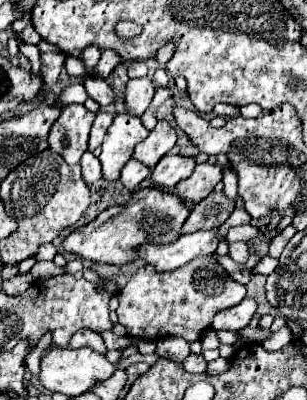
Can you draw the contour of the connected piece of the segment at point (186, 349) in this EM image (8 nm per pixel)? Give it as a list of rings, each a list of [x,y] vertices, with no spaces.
[[[180,337],[158,339],[156,345],[158,345],[156,347],[156,353],[160,357],[170,359],[170,361],[178,361],[178,363],[182,363],[188,357],[188,353],[190,353],[190,345],[184,339],[180,339]]]

